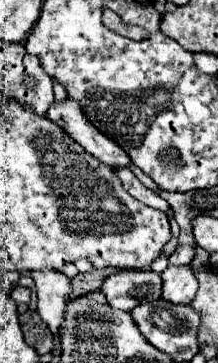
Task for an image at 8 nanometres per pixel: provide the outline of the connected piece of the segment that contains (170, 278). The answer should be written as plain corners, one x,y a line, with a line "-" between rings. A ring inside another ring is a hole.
166,267
166,271
162,273
162,299
170,301
170,303
180,303
180,305
188,305
196,291
198,291
198,281
192,273
190,267

